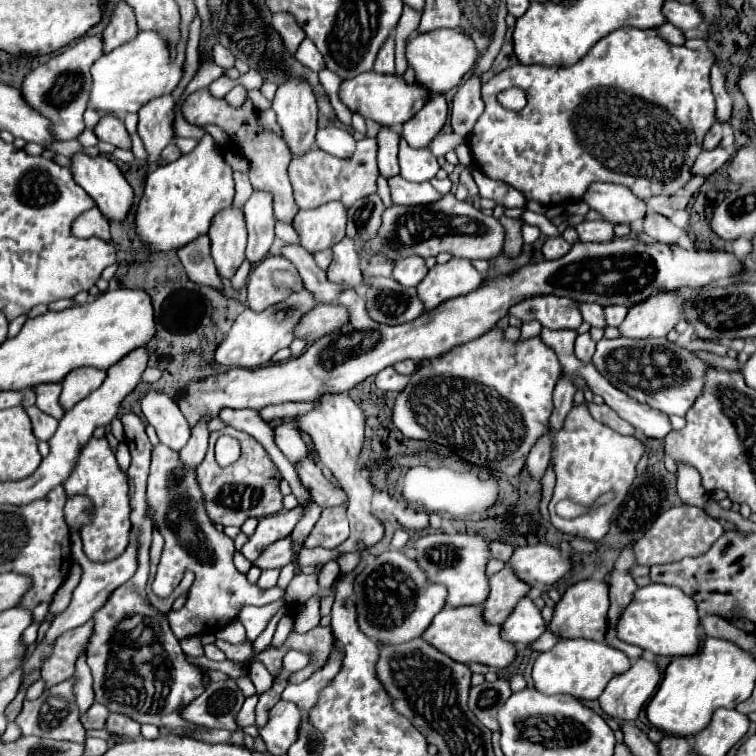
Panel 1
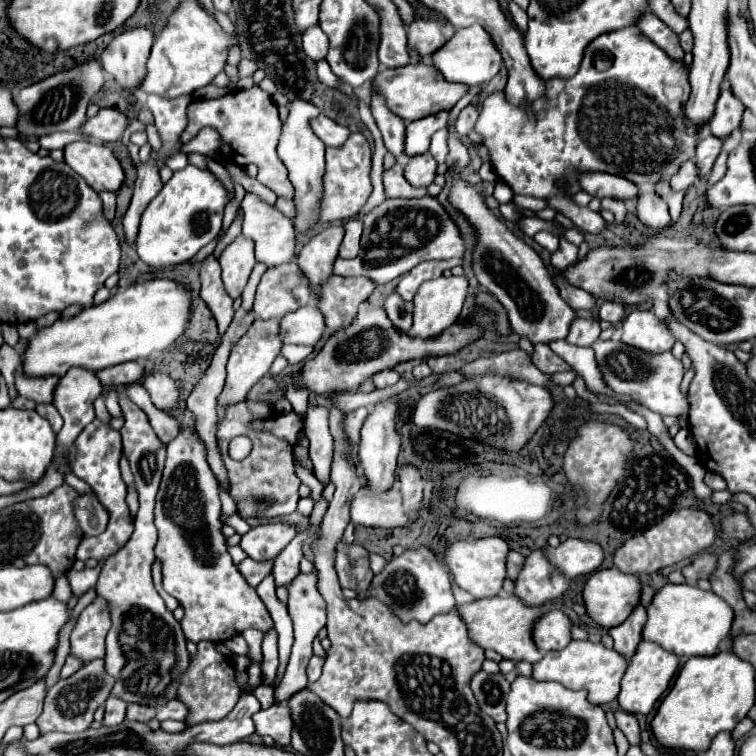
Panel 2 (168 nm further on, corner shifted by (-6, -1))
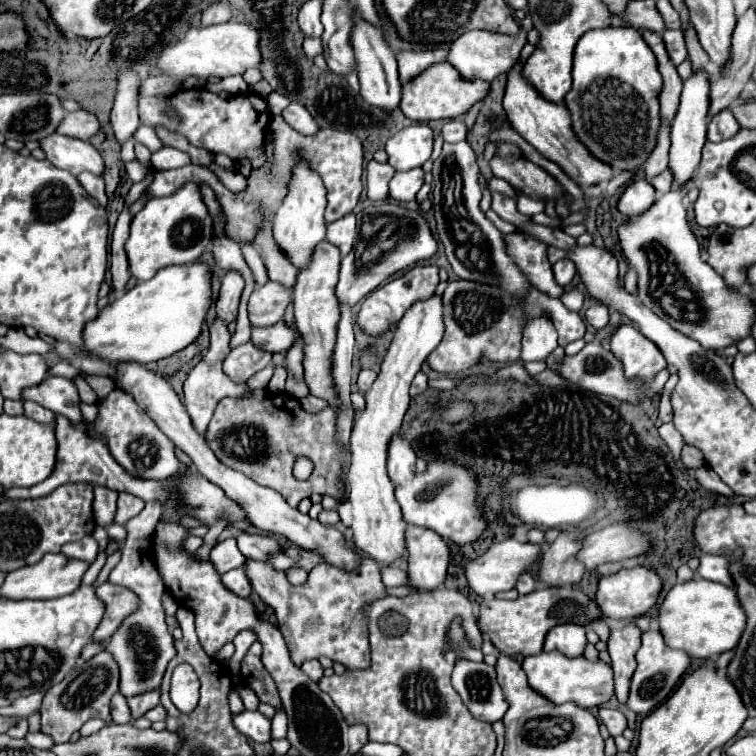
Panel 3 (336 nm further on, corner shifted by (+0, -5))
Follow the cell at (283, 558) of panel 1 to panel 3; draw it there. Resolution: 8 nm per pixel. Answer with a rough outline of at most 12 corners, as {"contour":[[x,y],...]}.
{"contour":[[243,567],[221,577],[225,587],[239,597],[249,597],[251,585]]}

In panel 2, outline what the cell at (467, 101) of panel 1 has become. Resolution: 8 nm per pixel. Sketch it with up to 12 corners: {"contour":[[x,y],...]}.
{"contour":[[469,105],[459,113],[455,129],[461,137],[473,131],[481,105]]}

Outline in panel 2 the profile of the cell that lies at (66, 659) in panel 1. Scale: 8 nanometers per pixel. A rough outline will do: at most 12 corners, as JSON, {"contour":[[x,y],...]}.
{"contour":[[107,603],[83,609],[71,653],[83,663],[103,659],[111,627]]}

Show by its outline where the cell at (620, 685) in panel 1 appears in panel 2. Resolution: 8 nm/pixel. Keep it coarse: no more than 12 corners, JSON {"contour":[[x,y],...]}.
{"contour":[[641,641],[621,679],[619,709],[647,715],[679,659]]}

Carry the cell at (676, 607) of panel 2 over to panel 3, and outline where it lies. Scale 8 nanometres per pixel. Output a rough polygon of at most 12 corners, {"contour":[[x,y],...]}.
{"contour":[[675,585],[659,629],[695,659],[731,651],[745,629],[733,587]]}

